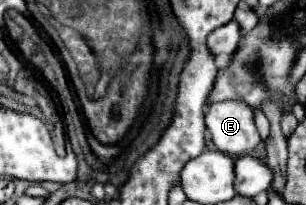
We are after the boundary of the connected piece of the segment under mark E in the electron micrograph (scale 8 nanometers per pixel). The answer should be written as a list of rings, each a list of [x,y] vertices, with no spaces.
[[[212,102],[204,114],[206,130],[216,150],[228,156],[244,156],[260,144],[252,108],[246,102]]]

